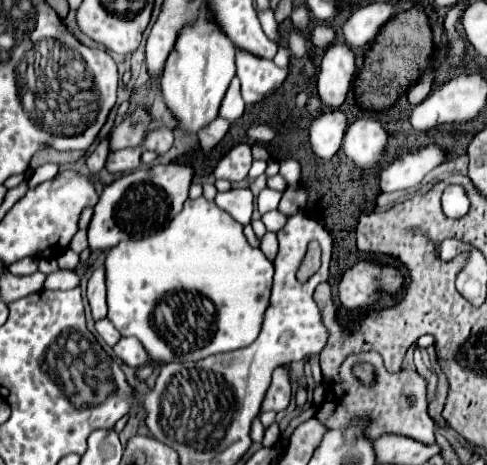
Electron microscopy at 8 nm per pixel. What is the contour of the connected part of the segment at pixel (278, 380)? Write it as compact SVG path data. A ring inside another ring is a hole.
M279 366L273 372L273 382L271 388L267 390L267 396L261 404L261 412L283 412L287 410L289 402L293 396L293 386L291 386L291 368L289 366Z

